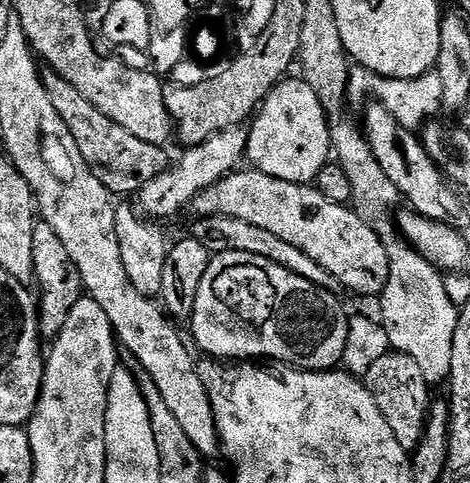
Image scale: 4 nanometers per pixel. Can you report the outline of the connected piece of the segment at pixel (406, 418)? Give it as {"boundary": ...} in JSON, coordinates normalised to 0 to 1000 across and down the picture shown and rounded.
{"boundary":[[[830,725],[826,735],[806,739],[798,756],[772,781],[772,791],[783,801],[789,822],[798,822],[798,839],[806,839],[806,855],[832,880],[832,896],[840,896],[840,913],[868,928],[885,919],[904,896],[904,872],[913,865],[917,824],[913,810],[917,797],[900,781],[891,756],[864,735],[851,735],[840,725]]]}

